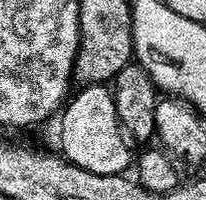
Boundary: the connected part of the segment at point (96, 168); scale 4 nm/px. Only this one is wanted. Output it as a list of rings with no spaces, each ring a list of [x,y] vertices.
[[[90,84],[79,89],[81,92],[73,98],[72,101],[67,101],[66,107],[63,109],[64,117],[60,120],[60,148],[63,159],[68,163],[78,166],[87,172],[94,174],[110,174],[118,176],[127,173],[134,164],[134,152],[130,147],[129,141],[126,139],[121,126],[120,119],[116,113],[116,103],[112,97],[112,88],[102,84]]]

